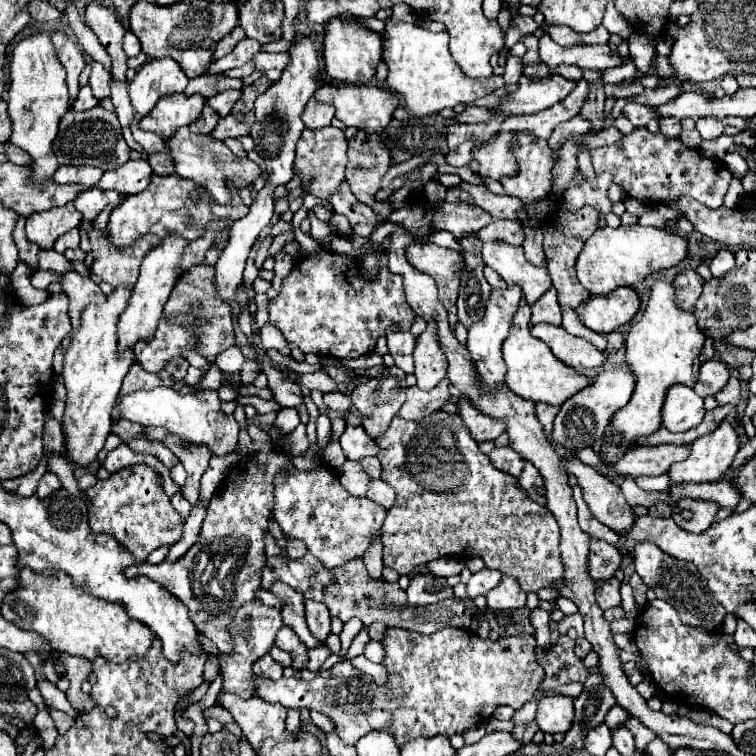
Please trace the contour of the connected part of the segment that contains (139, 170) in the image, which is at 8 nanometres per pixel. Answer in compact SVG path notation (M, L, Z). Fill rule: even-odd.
M129 159L125 165L105 171L95 187L103 189L103 191L115 189L123 195L135 195L135 193L141 193L149 185L151 175L153 175L153 171L147 161Z

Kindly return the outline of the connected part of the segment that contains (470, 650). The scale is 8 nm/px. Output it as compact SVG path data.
M389 627L383 645L383 665L389 673L385 687L371 683L351 663L337 663L311 681L297 677L269 681L253 675L255 695L269 703L279 703L285 709L309 709L331 717L337 733L351 745L371 729L385 729L401 747L415 737L461 735L473 725L485 723L501 705L517 711L525 701L535 697L543 677L543 669L533 653L537 645L533 635L489 641L479 639L469 629L441 629L433 635L423 635Z

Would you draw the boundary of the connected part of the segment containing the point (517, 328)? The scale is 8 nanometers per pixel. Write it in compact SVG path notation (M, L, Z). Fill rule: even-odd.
M523 297L519 303L519 309L515 313L509 337L503 343L503 359L507 365L505 383L513 393L517 393L523 399L529 399L535 403L543 401L549 405L563 405L573 393L577 393L585 385L589 385L591 379L577 373L573 367L561 363L541 339L535 339L529 333L529 329L531 329L531 309Z

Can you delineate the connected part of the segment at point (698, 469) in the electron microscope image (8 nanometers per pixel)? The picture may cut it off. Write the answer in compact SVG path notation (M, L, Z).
M723 421L717 427L717 431L709 433L705 437L695 439L689 447L691 447L689 457L683 459L683 461L673 463L669 467L671 485L673 483L681 483L681 481L685 481L685 483L703 483L703 481L713 483L713 481L719 481L719 477L723 477L729 471L729 467L731 467L731 463L733 463L739 447L741 447L741 443L739 443L739 435L737 435L735 427L729 421Z

